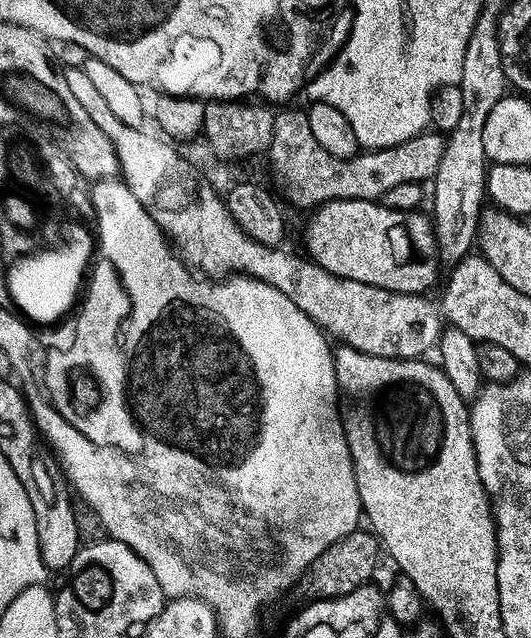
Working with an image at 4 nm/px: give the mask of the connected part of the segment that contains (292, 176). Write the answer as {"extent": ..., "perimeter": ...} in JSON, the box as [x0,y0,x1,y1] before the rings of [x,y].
{"extent":[267,111,446,210],"perimeter":[[[278,111],[274,115],[274,132],[271,134],[271,142],[267,146],[267,153],[269,152],[269,168],[273,171],[273,176],[277,179],[276,191],[286,196],[291,203],[297,208],[309,208],[308,210],[316,209],[318,206],[331,202],[332,200],[376,200],[380,201],[381,196],[385,196],[388,192],[393,192],[396,188],[401,188],[404,184],[413,184],[416,180],[425,180],[425,182],[432,181],[433,176],[439,170],[439,162],[443,158],[443,150],[445,149],[446,137],[441,132],[436,130],[426,130],[421,133],[420,136],[413,136],[407,142],[403,142],[394,148],[379,148],[376,150],[365,150],[356,156],[352,156],[350,160],[343,160],[341,158],[335,158],[331,154],[327,154],[327,150],[323,150],[323,146],[319,146],[319,142],[315,142],[315,138],[311,134],[311,122],[308,115],[304,111],[301,112],[281,112]]]}

